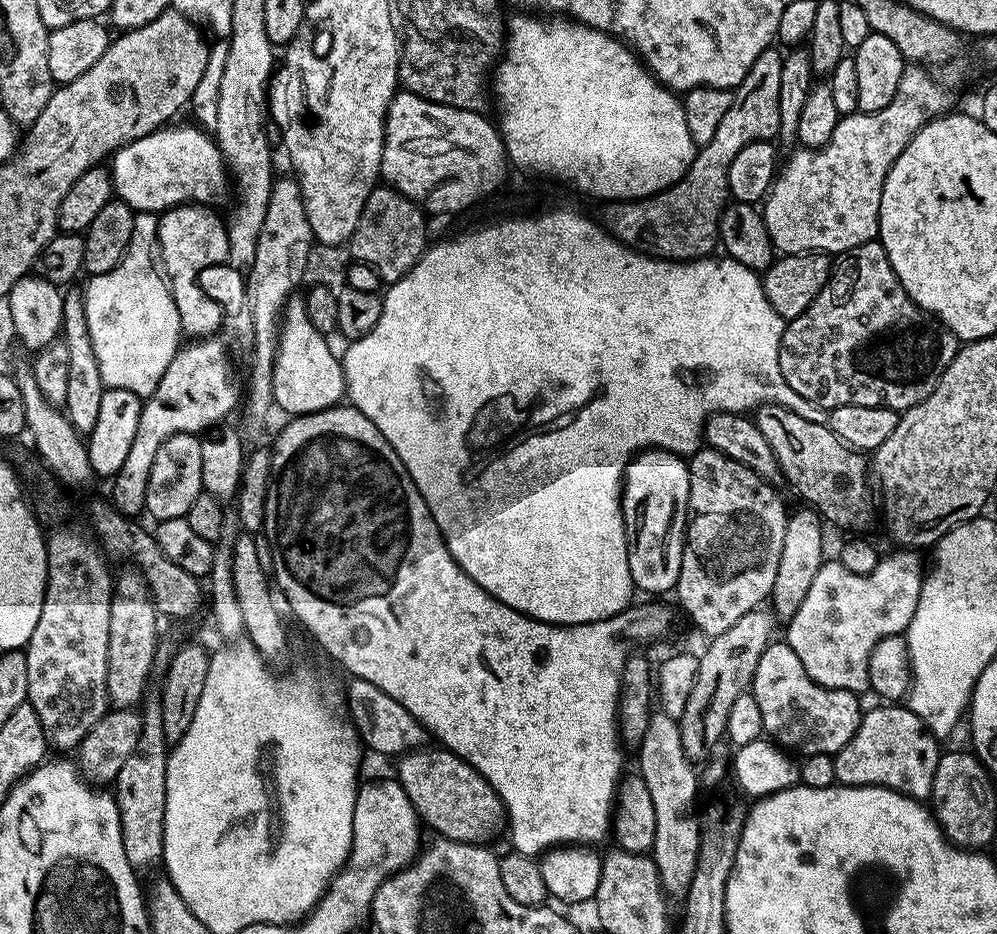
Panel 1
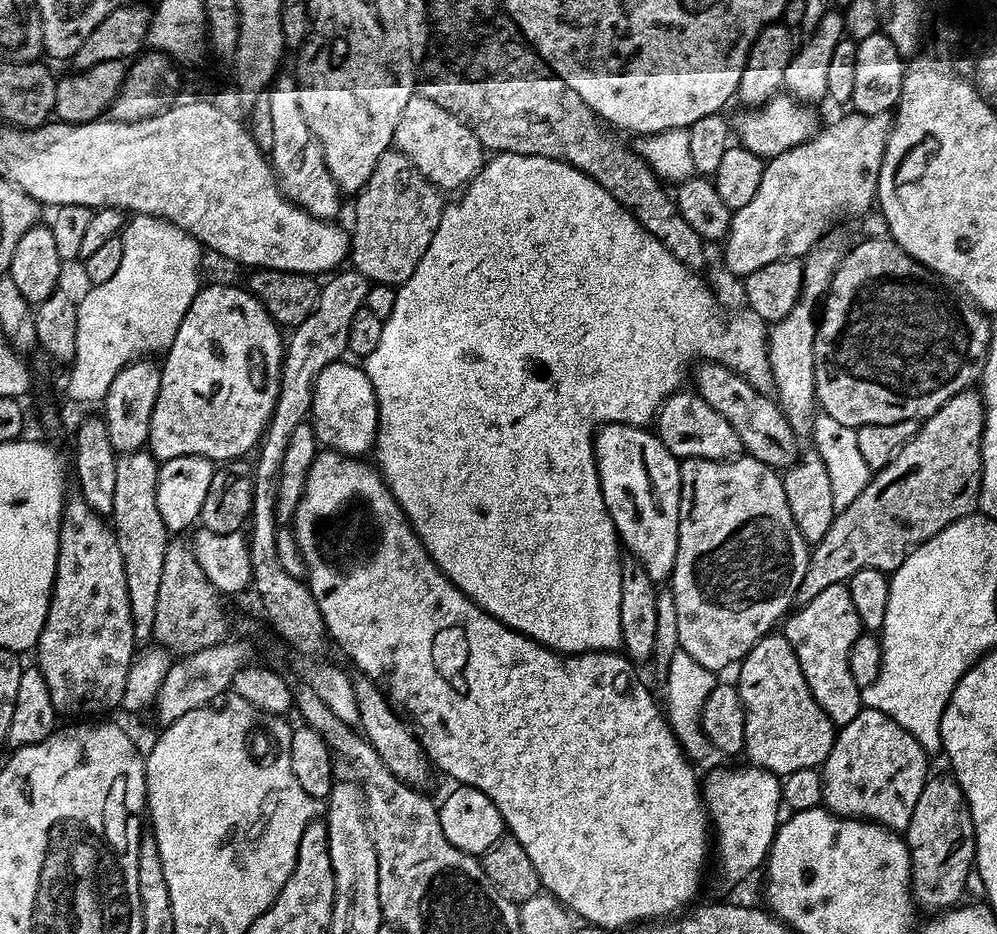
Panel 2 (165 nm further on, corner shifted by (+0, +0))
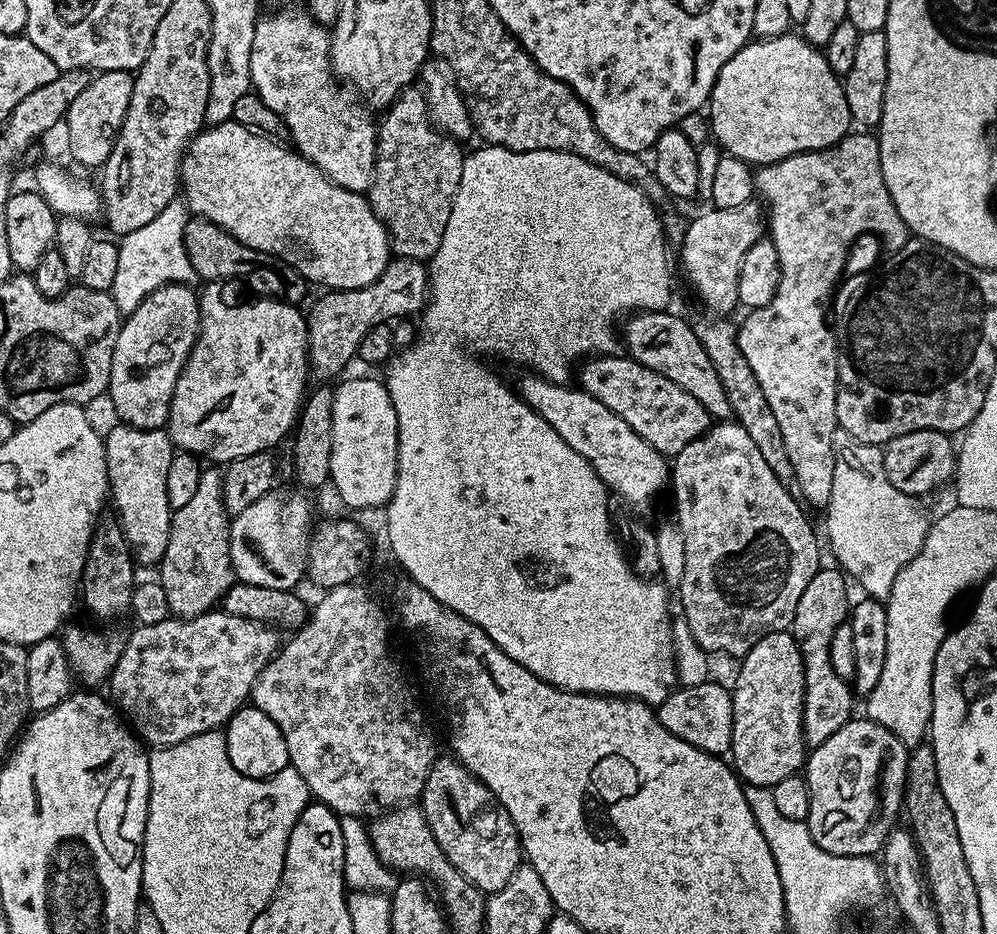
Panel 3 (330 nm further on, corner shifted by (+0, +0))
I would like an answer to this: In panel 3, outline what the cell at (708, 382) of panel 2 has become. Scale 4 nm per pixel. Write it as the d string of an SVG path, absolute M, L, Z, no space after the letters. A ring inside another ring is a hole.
M665 310L662 312L637 312L629 315L623 321L623 324L622 344L623 347L624 344L628 347L626 352L631 359L637 360L639 364L654 370L658 374L662 374L662 378L670 378L670 382L682 386L682 390L686 390L686 394L694 394L694 398L698 398L698 402L702 402L702 406L708 411L709 417L724 422L732 416L732 407L726 398L726 390L706 354L706 350L701 346L698 337L696 337L696 329L691 323L687 324L682 317L675 316L672 310Z

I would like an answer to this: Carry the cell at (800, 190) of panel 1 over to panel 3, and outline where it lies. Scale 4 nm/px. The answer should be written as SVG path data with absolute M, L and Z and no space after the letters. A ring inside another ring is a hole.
M755 199L746 202L746 206L737 206L735 210L722 210L721 208L709 207L708 212L696 216L687 221L684 230L684 240L678 245L680 252L680 264L696 291L696 296L712 312L717 312L717 317L724 318L727 312L738 308L738 274L742 270L742 258L746 258L746 250L754 246L754 242L762 239L766 232L766 216L761 205Z

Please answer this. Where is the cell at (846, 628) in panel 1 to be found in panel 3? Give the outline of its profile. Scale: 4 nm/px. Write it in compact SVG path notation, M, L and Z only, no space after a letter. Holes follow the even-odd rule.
M821 567L814 578L810 578L810 586L802 590L790 629L804 663L804 743L808 746L826 742L834 730L842 730L844 723L854 716L854 693L849 681L838 678L834 666L830 666L830 638L834 638L834 630L850 616L849 581L839 567L831 567Z

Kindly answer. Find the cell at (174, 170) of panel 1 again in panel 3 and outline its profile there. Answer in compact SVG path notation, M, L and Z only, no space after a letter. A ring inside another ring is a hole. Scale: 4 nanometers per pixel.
M231 118L205 127L193 138L190 151L180 164L182 200L189 213L209 220L256 252L270 254L294 266L313 285L325 284L325 289L341 292L370 286L386 270L390 241L383 222L368 205L367 195L338 186L299 152L251 132L237 120Z

